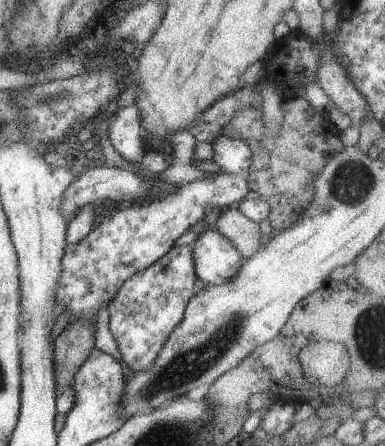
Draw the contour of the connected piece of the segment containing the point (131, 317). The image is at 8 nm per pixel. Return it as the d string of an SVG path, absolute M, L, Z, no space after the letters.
M174 245L146 271L138 271L120 287L116 297L107 305L109 330L127 371L146 371L156 361L156 355L168 335L184 319L186 306L194 295L198 279L194 267L192 245Z

